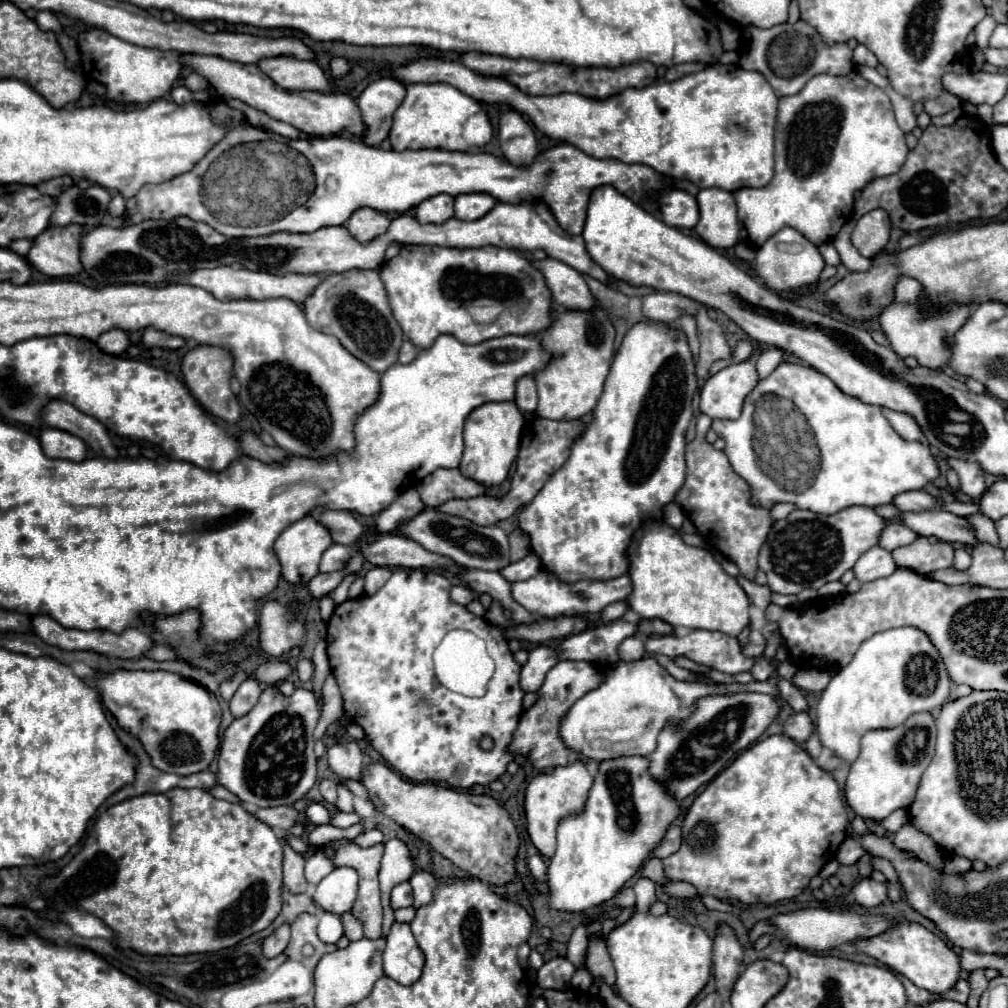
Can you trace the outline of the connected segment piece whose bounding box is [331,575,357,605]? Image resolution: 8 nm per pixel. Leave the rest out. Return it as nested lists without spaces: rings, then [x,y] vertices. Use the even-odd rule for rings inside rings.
[[[347,575],[347,577],[341,581],[341,585],[331,593],[331,597],[333,597],[333,603],[335,603],[335,605],[341,605],[341,603],[347,599],[347,591],[349,591],[351,583],[355,581],[355,577],[357,577],[357,575]]]

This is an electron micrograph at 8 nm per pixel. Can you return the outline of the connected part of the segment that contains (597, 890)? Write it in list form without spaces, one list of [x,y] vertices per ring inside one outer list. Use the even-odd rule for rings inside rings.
[[[617,757],[599,763],[599,773],[589,789],[587,801],[579,813],[563,817],[557,825],[557,851],[547,867],[547,883],[551,901],[549,905],[559,911],[587,911],[603,901],[609,901],[651,857],[663,833],[681,813],[681,801],[671,797],[651,773],[647,773],[647,757]],[[621,813],[633,813],[633,825],[621,825]]]

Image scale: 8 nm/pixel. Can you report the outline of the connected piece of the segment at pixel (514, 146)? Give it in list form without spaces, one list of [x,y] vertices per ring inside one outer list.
[[[509,109],[499,119],[499,149],[503,157],[519,169],[531,167],[537,157],[537,141],[535,133],[523,115],[515,109]]]

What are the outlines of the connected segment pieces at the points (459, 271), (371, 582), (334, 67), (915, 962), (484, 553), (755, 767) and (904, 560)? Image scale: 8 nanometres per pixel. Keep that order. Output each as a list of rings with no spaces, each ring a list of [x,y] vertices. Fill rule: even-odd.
[[[403,245],[399,255],[391,261],[383,263],[381,279],[387,289],[387,297],[393,309],[393,315],[397,323],[401,325],[403,333],[411,339],[411,343],[419,349],[427,349],[433,345],[433,341],[449,333],[457,337],[461,343],[481,343],[493,337],[505,337],[505,335],[529,335],[539,333],[551,325],[551,293],[545,285],[543,275],[531,265],[531,261],[517,253],[515,249],[497,249],[497,247],[479,247],[479,249],[447,249],[447,247],[433,247],[433,245]],[[479,303],[513,303],[503,313],[503,325],[479,325],[469,317],[467,305]]]
[[[371,567],[365,573],[365,595],[373,595],[377,589],[381,589],[389,577],[391,577],[389,567]]]
[[[333,57],[331,63],[329,63],[329,67],[331,67],[331,77],[339,79],[339,77],[343,77],[343,75],[349,73],[351,63],[349,63],[349,59],[345,59],[345,57]]]
[[[897,919],[895,925],[887,929],[887,933],[879,933],[875,937],[863,937],[859,941],[853,941],[853,945],[857,951],[867,953],[869,957],[877,959],[889,969],[905,975],[917,987],[937,995],[943,995],[945,991],[949,991],[959,979],[959,971],[961,971],[959,955],[951,947],[947,947],[947,943],[941,937],[927,931],[923,925],[907,921],[907,919]]]
[[[425,507],[421,513],[411,517],[411,521],[403,521],[403,525],[399,525],[399,529],[395,529],[395,533],[417,541],[427,551],[447,555],[467,569],[499,571],[501,567],[505,567],[509,563],[509,543],[507,543],[507,535],[503,529],[499,529],[495,525],[481,527],[481,525],[475,525],[475,523],[463,519],[463,517],[447,515],[437,509]]]
[[[771,735],[767,739],[757,741],[755,745],[745,749],[743,753],[739,753],[739,757],[725,771],[721,771],[707,785],[707,789],[693,801],[693,805],[683,821],[683,845],[677,853],[663,859],[663,865],[665,865],[665,873],[671,881],[687,881],[687,883],[695,885],[699,895],[713,895],[719,899],[725,897],[725,899],[735,899],[741,903],[759,903],[759,901],[761,903],[777,903],[783,899],[797,897],[809,885],[809,881],[821,871],[821,867],[827,863],[827,859],[831,861],[835,857],[841,841],[847,837],[847,827],[849,827],[847,809],[845,809],[845,803],[841,799],[841,793],[839,793],[839,785],[833,779],[833,775],[823,771],[821,767],[817,767],[813,763],[813,759],[809,757],[809,753],[803,747],[799,747],[795,741],[791,741],[789,737]]]
[[[917,537],[911,545],[893,549],[891,555],[895,557],[897,567],[911,569],[919,575],[931,573],[935,569],[947,569],[953,561],[953,547],[945,541],[931,543],[927,537]]]

